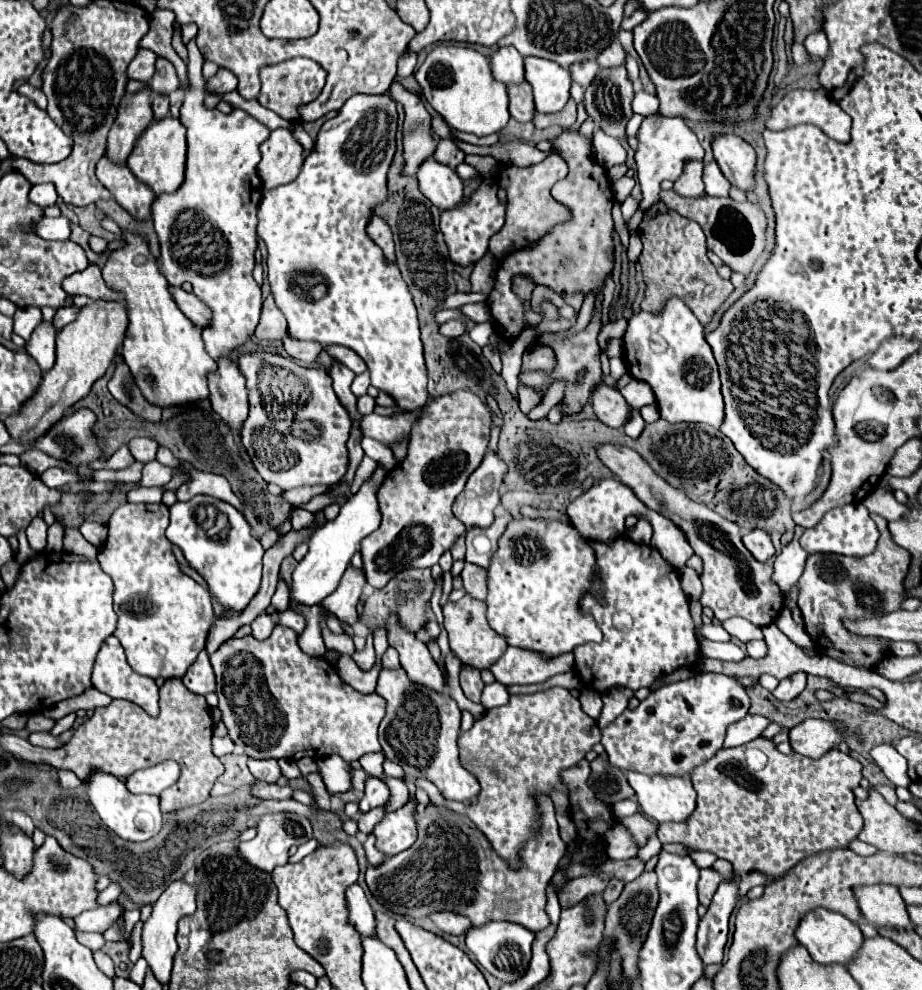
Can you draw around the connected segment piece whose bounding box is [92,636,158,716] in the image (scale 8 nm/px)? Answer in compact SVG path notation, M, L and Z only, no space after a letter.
M108 636L104 640L104 644L102 644L102 648L96 656L96 664L94 664L94 670L92 670L92 684L94 684L96 690L108 694L114 700L116 698L130 700L130 702L138 704L140 708L144 708L150 716L158 716L158 686L156 686L156 682L130 668L130 664L126 662L124 650L114 636Z

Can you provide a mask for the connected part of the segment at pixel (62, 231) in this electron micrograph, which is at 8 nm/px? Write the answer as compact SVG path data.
M64 216L40 218L36 224L32 224L32 232L36 232L44 240L68 240L70 238L70 222Z

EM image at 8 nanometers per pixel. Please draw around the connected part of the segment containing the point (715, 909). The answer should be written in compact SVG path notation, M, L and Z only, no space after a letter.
M734 874L734 880L722 882L708 906L708 912L700 918L696 934L696 952L702 958L704 966L720 964L724 956L726 936L728 936L728 918L738 902L738 882L742 876Z

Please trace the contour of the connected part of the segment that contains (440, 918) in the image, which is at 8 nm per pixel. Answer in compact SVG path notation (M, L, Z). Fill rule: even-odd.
M434 912L432 922L448 934L464 934L470 928L470 920L456 912Z

